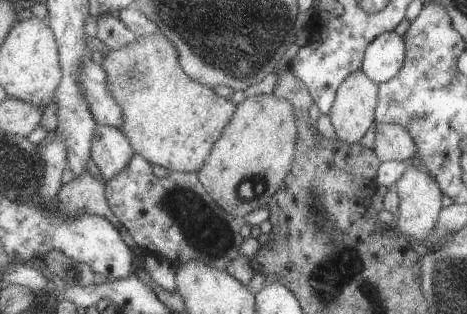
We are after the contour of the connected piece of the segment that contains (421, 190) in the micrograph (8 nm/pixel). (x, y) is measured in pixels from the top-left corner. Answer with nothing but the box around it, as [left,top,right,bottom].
[394,162,442,241]

